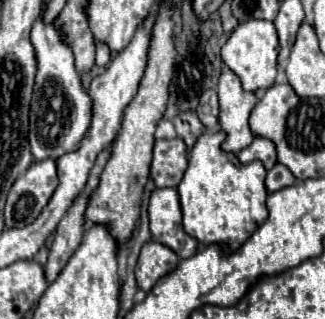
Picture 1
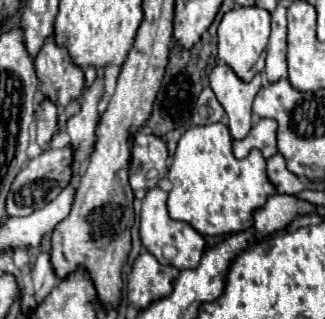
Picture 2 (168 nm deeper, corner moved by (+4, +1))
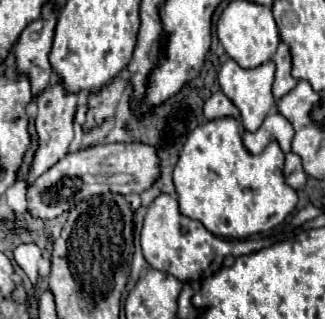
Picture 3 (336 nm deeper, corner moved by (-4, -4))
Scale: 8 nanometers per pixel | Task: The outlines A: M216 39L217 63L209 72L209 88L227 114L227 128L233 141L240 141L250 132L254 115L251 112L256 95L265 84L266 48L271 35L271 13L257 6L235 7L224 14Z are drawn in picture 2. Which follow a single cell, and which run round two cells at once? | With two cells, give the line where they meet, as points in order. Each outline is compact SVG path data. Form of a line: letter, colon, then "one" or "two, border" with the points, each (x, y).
A: two, border (218, 60), (223, 61), (243, 81), (248, 81), (256, 73), (262, 74)

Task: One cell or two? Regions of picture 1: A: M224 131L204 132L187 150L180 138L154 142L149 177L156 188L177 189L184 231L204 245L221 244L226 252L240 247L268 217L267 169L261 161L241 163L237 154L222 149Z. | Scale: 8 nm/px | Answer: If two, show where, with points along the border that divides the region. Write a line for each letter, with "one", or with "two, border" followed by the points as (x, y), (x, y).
A: two, border (187, 150), (187, 164), (177, 188)

